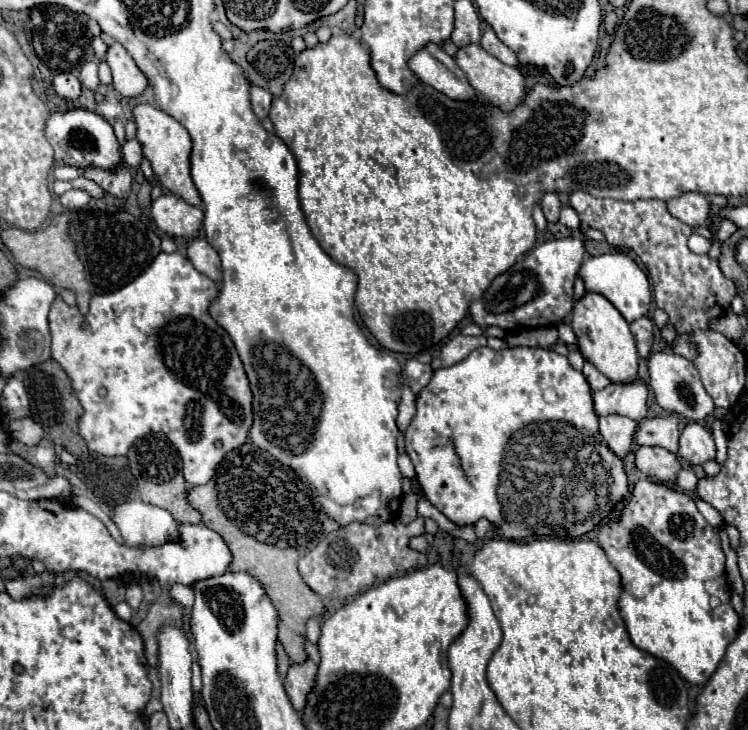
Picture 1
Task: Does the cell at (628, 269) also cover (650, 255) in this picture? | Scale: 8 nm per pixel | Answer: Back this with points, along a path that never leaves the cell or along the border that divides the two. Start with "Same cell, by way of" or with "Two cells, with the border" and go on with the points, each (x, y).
Two cells, with the border (635, 258), (642, 264), (647, 275), (649, 275), (654, 306)

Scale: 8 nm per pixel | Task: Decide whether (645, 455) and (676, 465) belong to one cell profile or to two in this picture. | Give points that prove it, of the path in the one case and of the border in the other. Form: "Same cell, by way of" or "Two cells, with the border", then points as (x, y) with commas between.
Same cell, by way of (650, 456)

